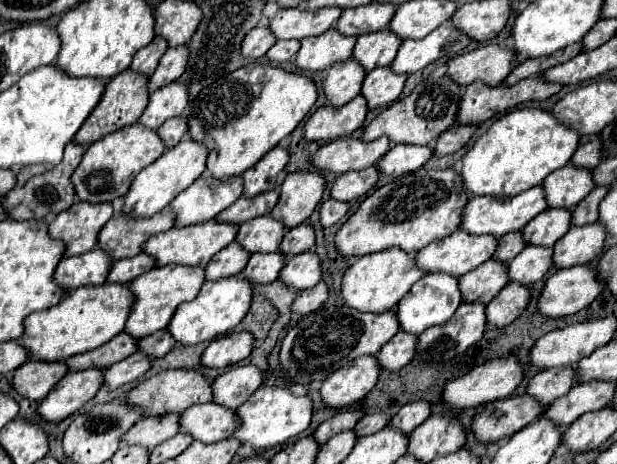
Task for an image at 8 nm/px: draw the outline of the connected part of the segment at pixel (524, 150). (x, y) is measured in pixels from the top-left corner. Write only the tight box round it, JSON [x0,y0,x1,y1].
[461,108,579,198]

